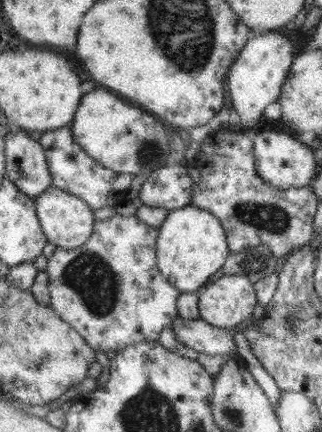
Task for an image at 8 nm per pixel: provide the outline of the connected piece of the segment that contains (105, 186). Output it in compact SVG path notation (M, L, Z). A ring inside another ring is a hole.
M69 126L44 132L39 138L44 148L47 166L52 176L52 185L61 190L77 195L89 205L91 210L99 210L106 206L117 207L126 200L126 195L134 175L118 174L114 170L101 166L91 158L74 140Z

